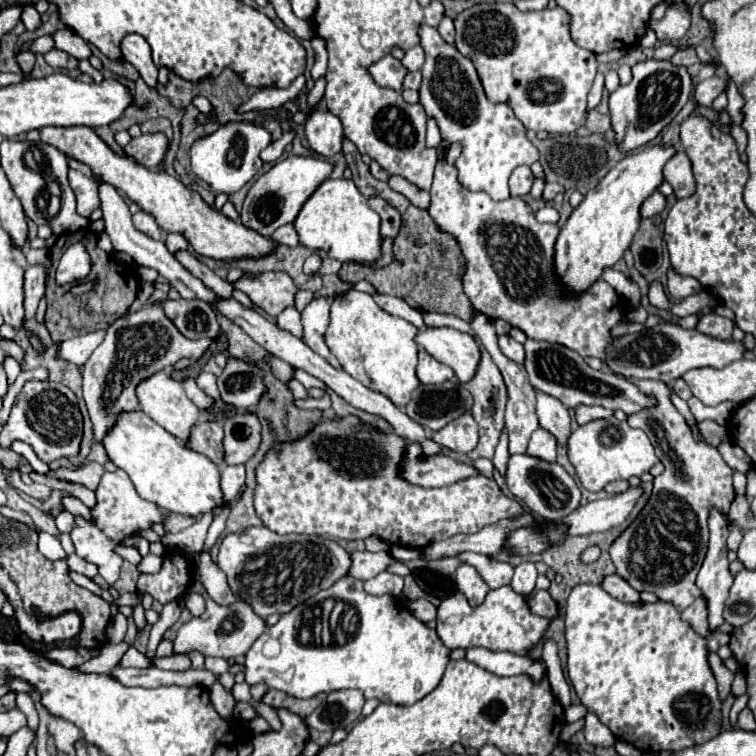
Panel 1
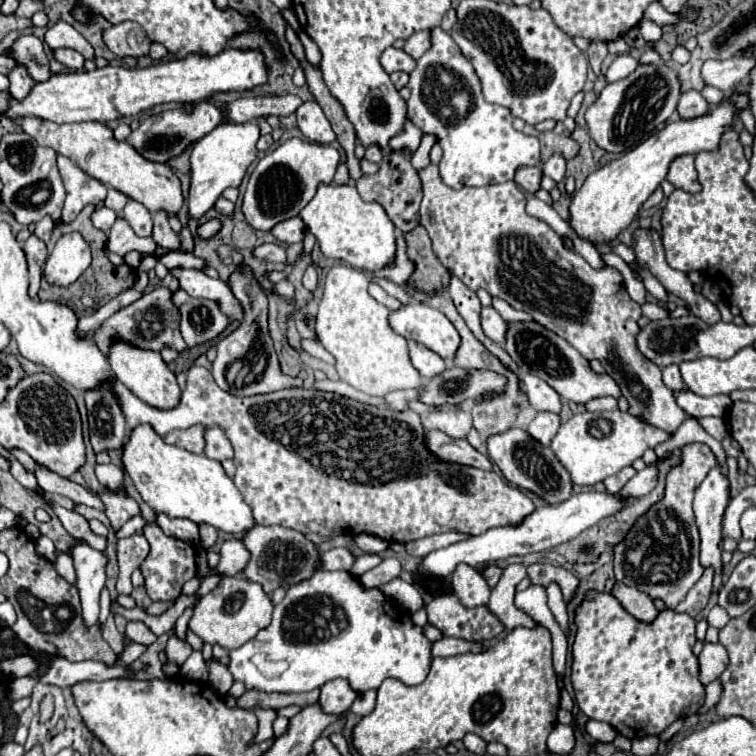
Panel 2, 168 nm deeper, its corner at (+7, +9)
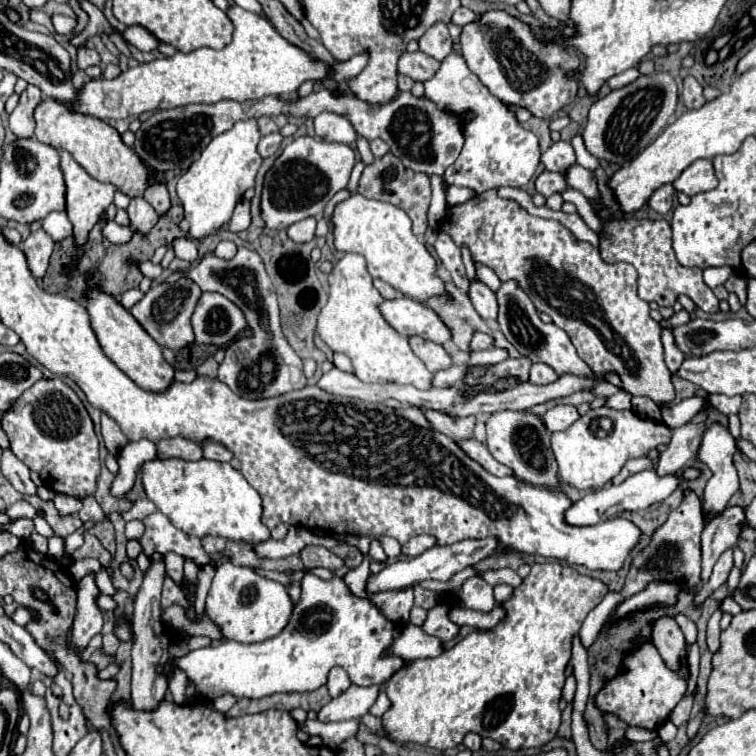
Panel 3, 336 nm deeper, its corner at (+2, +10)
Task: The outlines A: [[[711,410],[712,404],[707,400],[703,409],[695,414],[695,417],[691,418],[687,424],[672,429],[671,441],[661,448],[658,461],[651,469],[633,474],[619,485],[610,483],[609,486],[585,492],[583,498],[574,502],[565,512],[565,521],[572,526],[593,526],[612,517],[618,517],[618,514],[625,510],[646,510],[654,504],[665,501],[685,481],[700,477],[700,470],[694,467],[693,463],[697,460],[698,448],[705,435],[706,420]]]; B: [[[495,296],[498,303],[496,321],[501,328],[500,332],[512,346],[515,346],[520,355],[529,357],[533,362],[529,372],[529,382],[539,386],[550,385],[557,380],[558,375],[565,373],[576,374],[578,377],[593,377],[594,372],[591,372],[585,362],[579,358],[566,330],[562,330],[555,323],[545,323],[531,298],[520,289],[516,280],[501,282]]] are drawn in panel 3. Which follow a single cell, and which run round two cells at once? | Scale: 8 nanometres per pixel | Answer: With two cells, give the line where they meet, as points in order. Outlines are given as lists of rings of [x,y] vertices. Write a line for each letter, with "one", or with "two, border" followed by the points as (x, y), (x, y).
A: two, border (692, 464), (676, 473), (667, 473), (665, 475), (657, 473), (653, 469), (654, 467)
B: two, border (533, 363), (541, 361), (547, 364), (557, 375)

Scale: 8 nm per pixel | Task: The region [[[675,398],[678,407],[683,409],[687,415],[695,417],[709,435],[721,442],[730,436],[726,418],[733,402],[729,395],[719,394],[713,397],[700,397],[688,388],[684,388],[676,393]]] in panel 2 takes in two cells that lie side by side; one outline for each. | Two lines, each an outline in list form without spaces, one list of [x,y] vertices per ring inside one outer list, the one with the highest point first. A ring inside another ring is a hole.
[[[688,388],[677,392],[675,398],[678,407],[697,420],[709,416],[726,419],[733,405],[729,395],[719,394],[713,397],[700,397]]]
[[[709,416],[698,419],[698,421],[709,435],[718,439],[718,441],[722,442],[723,439],[730,436],[729,424],[727,424],[727,420],[725,418]]]

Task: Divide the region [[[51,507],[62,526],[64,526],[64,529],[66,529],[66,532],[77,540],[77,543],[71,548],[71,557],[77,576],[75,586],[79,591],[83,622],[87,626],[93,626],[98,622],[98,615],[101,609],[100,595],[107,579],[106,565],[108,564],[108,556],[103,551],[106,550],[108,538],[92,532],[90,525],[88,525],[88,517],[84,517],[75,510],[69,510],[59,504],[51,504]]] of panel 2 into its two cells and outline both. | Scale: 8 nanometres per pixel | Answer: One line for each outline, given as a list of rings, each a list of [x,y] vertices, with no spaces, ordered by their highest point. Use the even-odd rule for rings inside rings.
[[[51,504],[51,507],[71,537],[74,537],[77,541],[87,542],[90,547],[98,551],[106,550],[108,538],[92,532],[90,525],[88,525],[88,517],[84,517],[75,510],[69,510],[59,504]]]
[[[77,541],[73,545],[71,554],[76,570],[77,583],[75,586],[79,591],[83,622],[87,626],[93,626],[98,622],[101,609],[100,595],[107,579],[108,556],[83,541]]]

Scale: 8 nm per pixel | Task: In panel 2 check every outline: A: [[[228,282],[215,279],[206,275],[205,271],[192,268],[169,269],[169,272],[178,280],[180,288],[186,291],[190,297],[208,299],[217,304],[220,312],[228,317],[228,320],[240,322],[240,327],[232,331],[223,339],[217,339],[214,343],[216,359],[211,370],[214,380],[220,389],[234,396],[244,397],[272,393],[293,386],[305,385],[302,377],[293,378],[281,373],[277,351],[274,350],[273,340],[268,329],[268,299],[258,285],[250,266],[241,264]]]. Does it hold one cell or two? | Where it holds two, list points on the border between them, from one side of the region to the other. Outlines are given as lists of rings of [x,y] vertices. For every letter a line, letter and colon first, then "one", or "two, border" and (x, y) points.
A: two, border (228, 282), (229, 289), (242, 306), (243, 315), (241, 322)

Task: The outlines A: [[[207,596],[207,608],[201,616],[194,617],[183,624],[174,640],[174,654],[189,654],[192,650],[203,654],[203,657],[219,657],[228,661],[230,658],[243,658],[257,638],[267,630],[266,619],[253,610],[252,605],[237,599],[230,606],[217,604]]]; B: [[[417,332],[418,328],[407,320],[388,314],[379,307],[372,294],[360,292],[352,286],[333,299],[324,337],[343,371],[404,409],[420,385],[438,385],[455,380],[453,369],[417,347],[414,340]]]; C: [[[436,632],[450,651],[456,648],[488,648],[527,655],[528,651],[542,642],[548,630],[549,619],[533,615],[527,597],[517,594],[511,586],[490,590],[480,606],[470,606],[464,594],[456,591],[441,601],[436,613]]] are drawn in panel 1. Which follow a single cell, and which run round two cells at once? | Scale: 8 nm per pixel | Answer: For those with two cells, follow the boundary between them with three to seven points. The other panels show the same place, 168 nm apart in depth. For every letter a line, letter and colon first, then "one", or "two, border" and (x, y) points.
A: one
B: two, border (419, 348), (417, 350), (415, 374), (421, 384)
C: one

